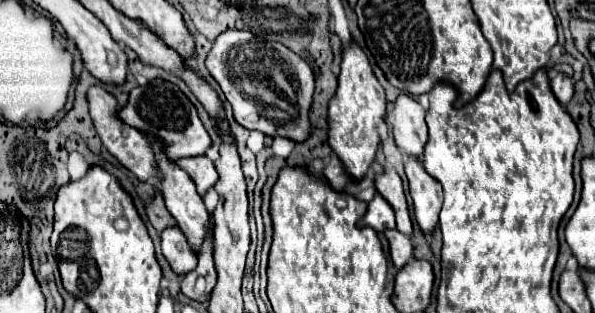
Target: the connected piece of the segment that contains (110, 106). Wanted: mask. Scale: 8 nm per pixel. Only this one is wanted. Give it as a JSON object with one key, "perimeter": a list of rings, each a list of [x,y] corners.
{"perimeter":[[[91,85],[87,91],[87,103],[89,103],[89,115],[93,119],[93,125],[97,129],[97,135],[101,137],[101,143],[105,149],[115,155],[121,165],[125,165],[129,171],[133,171],[141,181],[151,181],[155,183],[155,159],[151,153],[149,143],[141,135],[141,131],[135,131],[135,127],[127,127],[125,123],[119,123],[119,109],[117,109],[117,99],[105,91],[101,85]]]}

